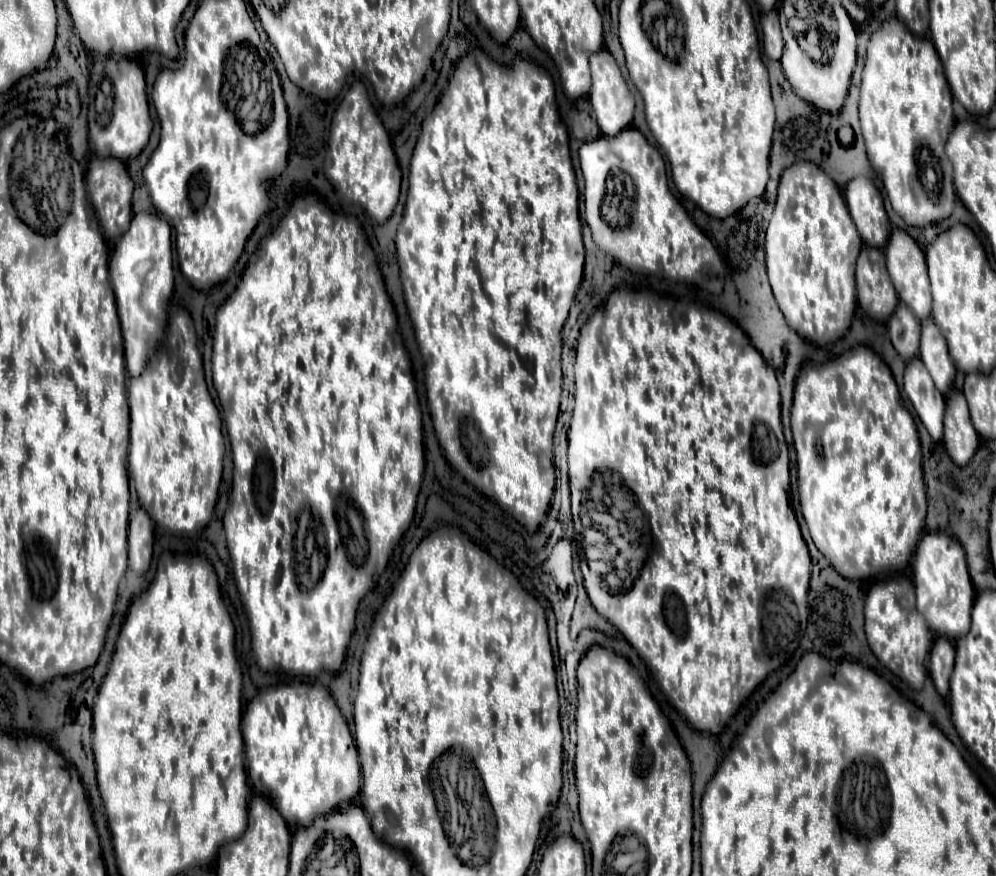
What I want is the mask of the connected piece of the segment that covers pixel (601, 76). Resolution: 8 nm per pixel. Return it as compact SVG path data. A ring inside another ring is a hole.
M602 48L590 56L590 70L592 70L592 90L590 90L590 102L596 112L598 126L604 136L616 136L620 130L624 130L632 122L634 114L634 98L622 78L622 72L614 60L614 56Z

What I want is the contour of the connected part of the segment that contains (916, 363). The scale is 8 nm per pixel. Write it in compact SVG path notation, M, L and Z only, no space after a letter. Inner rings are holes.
M918 356L916 360L912 360L912 364L906 366L904 390L912 400L914 410L918 412L930 436L936 442L942 440L942 416L944 416L946 400L944 396L940 396L940 392L936 392L936 386L932 384L932 376L928 376L928 370L924 368L924 362Z

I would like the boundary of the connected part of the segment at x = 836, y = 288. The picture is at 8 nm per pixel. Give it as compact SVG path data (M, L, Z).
M796 162L782 172L764 248L770 286L790 328L794 328L802 338L818 346L826 346L828 342L842 338L856 310L854 266L862 250L862 240L856 232L856 226L852 224L852 216L848 216L848 208L844 204L840 188L818 164Z

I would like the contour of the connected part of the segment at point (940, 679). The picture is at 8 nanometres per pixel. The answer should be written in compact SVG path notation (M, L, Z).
M944 636L936 638L936 642L932 646L932 656L930 656L930 676L942 696L948 696L954 654L956 654L956 650L950 640L944 640Z

